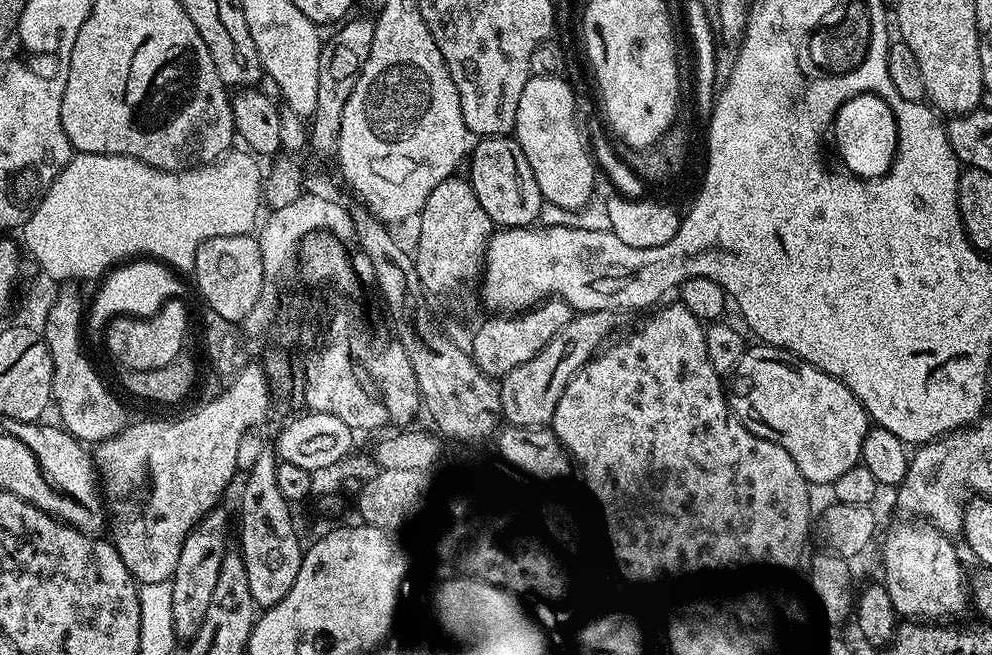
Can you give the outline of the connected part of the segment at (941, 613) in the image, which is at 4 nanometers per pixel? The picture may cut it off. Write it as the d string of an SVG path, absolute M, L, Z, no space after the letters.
M908 522L900 524L888 536L888 545L884 548L884 589L894 602L897 617L912 622L944 622L947 616L960 616L970 608L970 580L964 577L964 568L960 565L960 556L956 553L953 541L939 532L930 522Z

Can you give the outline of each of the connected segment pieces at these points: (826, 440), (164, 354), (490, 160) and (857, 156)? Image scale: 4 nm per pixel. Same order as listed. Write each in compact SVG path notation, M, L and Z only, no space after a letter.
M773 344L753 345L744 351L742 362L730 374L728 403L741 420L771 434L792 455L809 485L831 486L846 470L861 463L870 427L867 410L846 385L818 370L818 366Z
M183 299L166 301L150 316L115 315L108 321L103 331L103 343L108 344L108 352L127 370L158 370L166 362L174 362L185 351L184 335L188 332L188 312Z
M511 135L486 136L477 139L470 148L467 161L467 179L472 182L482 210L491 218L493 225L500 228L527 228L535 225L540 218L540 211L545 204L544 196L534 182L534 170L522 154L522 146Z
M870 92L852 96L836 112L832 139L851 175L864 179L884 176L895 163L897 150L897 122L890 106L881 96Z

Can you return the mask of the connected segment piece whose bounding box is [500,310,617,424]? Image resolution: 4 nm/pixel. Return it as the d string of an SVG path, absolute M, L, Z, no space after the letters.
M612 310L573 315L572 320L566 322L566 326L562 326L562 330L558 330L558 334L554 334L554 338L550 338L550 342L546 342L546 346L542 346L542 350L534 354L534 358L530 358L530 362L522 362L522 366L514 366L514 370L507 372L500 384L500 407L503 419L509 424L548 424L558 406L558 398L562 398L566 386L574 378L576 371L587 360L591 360L595 353L601 351L602 345L609 339L607 336L615 330L616 316L617 313Z

